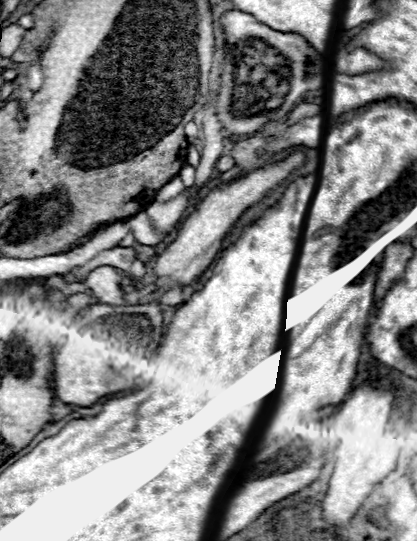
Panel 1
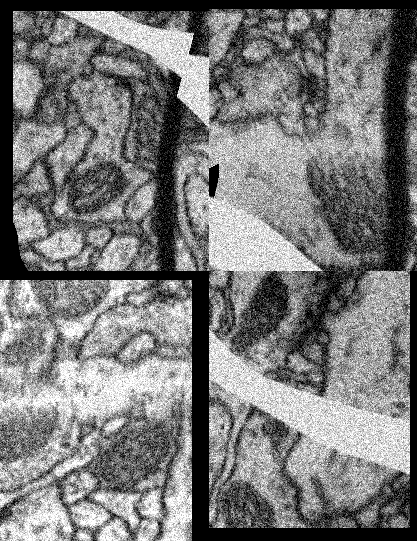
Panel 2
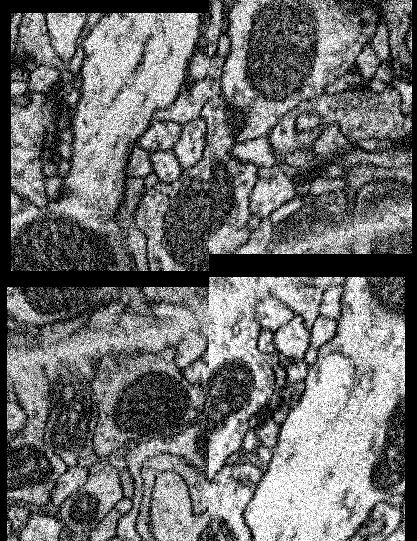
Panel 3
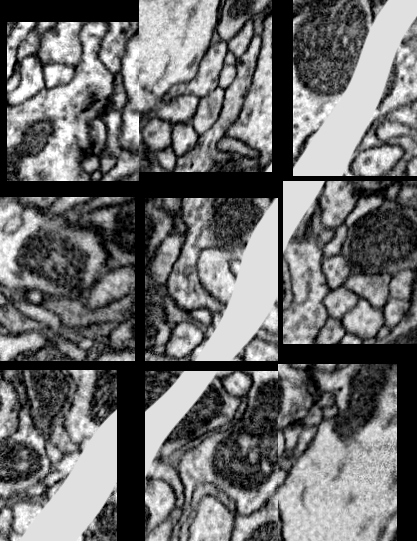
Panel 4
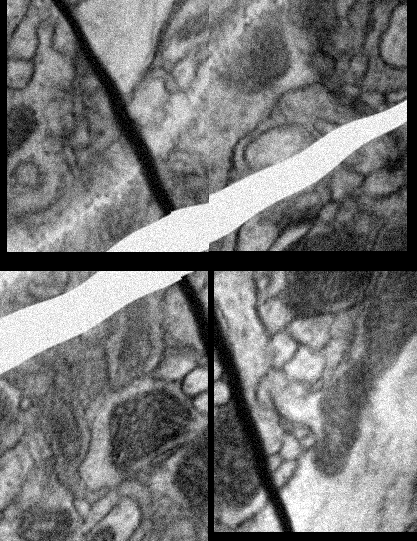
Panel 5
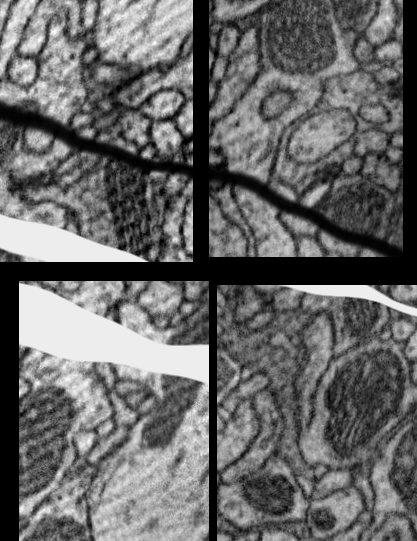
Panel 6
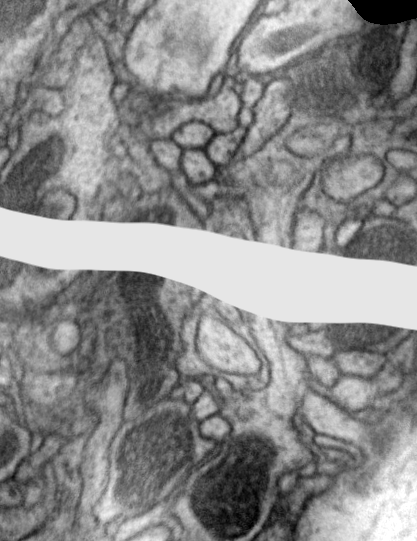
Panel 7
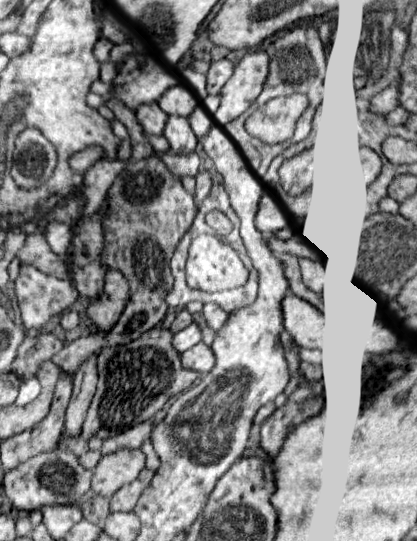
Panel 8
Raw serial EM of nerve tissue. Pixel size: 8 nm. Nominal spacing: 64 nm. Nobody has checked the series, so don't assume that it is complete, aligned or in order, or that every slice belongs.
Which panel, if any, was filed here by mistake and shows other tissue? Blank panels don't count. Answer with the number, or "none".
1

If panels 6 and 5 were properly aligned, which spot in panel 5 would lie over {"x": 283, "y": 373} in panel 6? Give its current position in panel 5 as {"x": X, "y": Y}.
{"x": 63, "y": 403}

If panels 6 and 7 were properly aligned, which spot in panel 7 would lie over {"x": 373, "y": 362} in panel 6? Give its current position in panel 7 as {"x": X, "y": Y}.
{"x": 163, "y": 422}

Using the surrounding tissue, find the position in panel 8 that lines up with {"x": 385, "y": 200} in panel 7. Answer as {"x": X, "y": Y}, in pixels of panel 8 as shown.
{"x": 385, "y": 195}

